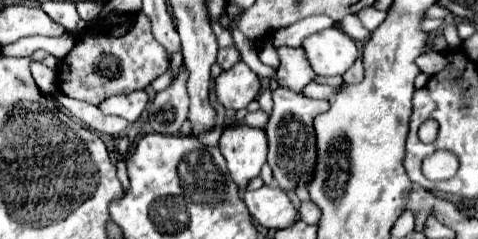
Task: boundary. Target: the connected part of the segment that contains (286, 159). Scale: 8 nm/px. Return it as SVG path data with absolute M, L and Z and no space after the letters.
M278 87L272 95L274 99L274 111L266 125L268 135L268 165L272 167L274 181L280 189L294 191L296 185L306 185L314 173L314 127L312 121L316 115L324 113L330 103L328 101L316 101L308 99L302 93L294 93L290 89Z

